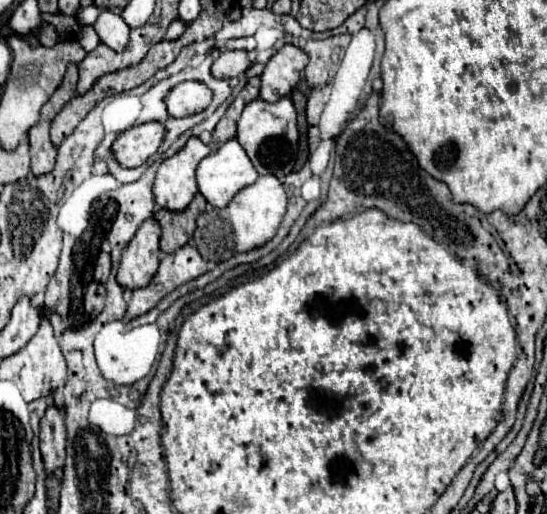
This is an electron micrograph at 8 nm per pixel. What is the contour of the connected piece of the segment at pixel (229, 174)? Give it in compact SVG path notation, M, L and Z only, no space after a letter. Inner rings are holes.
M236 139L226 141L218 151L214 151L206 159L202 159L200 165L198 165L198 169L196 169L198 191L204 195L204 199L212 207L218 207L218 209L226 207L240 189L252 185L256 179L258 179L258 173L254 169L254 165L250 163L246 151L240 147L240 143Z

